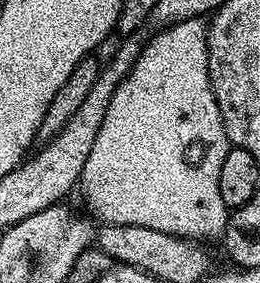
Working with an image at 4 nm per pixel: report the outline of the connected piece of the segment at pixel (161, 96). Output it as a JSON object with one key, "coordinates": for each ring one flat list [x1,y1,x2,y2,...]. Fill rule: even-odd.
{"coordinates":[[199,18,174,22,156,31,150,42,146,41,141,47,141,54,131,68,131,72,121,81,119,88,111,96,111,104,107,108,107,116,103,116,103,124,99,128,99,136,95,136,95,145,91,148,91,156,87,156,87,164,83,164,79,190,85,193,85,202,98,214,102,223,139,224,143,228,159,228,159,232,174,234,180,238,206,240,205,238,220,239,225,232,225,225,231,213,229,207,223,204,223,196,219,196,219,168,223,168,223,160,231,148,227,132,223,128,223,116,219,112,219,104,215,100,215,92,209,79,209,61,207,60,206,23]]}

